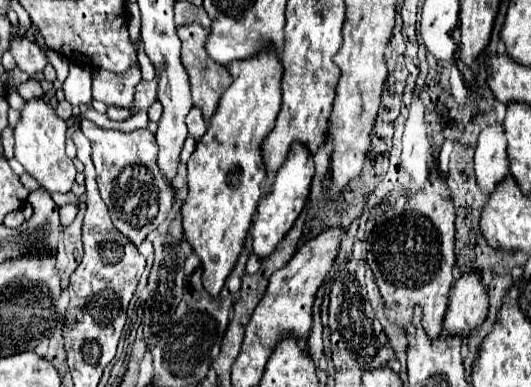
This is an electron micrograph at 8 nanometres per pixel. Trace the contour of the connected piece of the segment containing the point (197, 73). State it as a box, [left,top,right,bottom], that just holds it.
[178,24,232,122]

